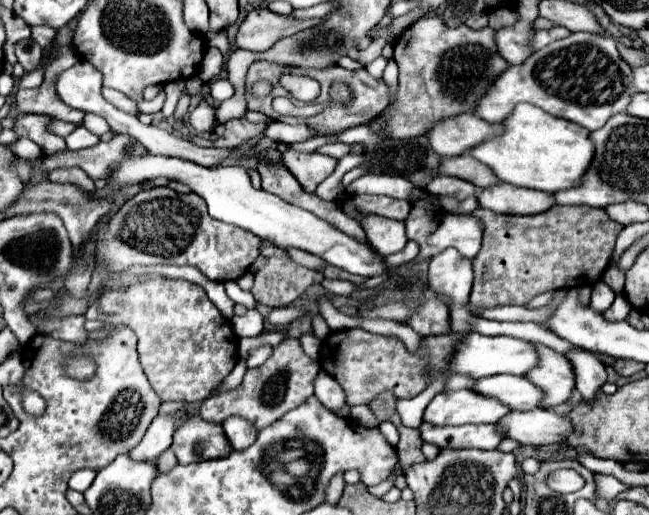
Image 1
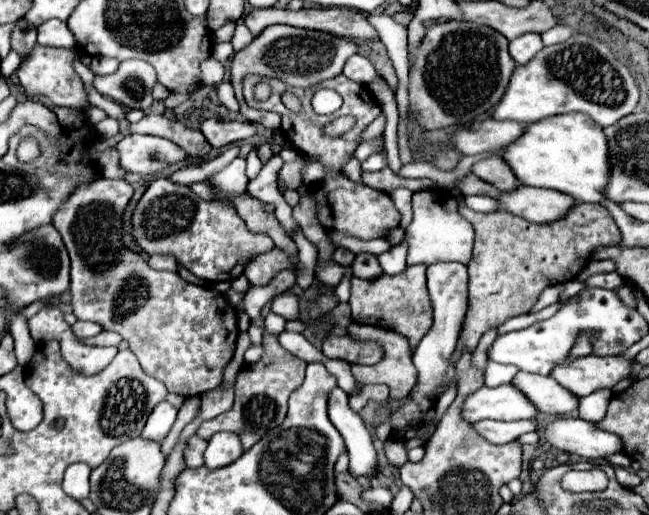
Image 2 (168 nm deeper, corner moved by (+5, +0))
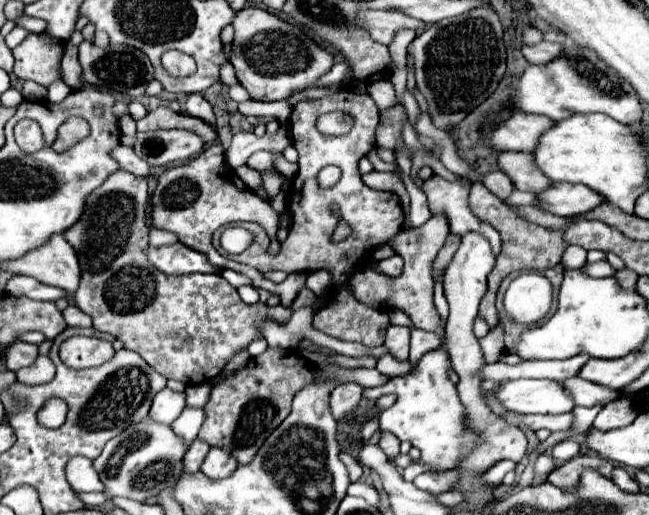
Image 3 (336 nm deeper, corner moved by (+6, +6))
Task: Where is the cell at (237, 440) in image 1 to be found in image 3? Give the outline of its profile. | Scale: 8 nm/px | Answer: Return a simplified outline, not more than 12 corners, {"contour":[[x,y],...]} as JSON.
{"contour":[[211,448],[201,472],[211,480],[227,478],[237,462],[221,448]]}

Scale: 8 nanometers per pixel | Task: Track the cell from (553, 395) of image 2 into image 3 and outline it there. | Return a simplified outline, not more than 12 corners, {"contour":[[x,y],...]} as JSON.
{"contour":[[569,378],[577,406],[605,406],[621,396],[619,390]]}

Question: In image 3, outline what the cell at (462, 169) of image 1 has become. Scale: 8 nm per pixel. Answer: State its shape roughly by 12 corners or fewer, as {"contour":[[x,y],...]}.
{"contour":[[503,152],[499,170],[517,190],[541,194],[553,184],[533,154]]}

